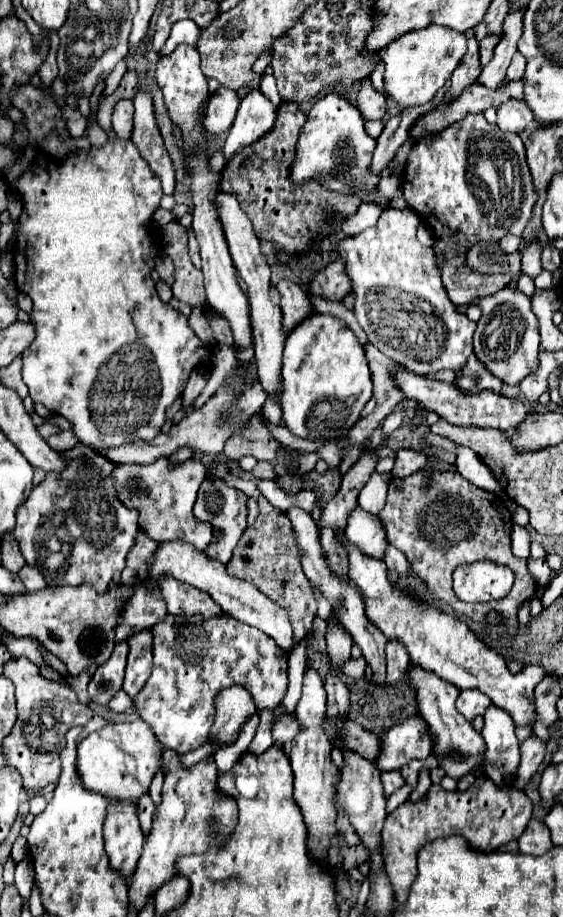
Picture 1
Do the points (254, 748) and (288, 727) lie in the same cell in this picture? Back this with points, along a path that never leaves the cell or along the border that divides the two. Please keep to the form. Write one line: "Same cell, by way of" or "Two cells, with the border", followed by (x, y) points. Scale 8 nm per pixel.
Two cells, with the border (275, 745), (272, 734), (272, 728), (273, 721), (277, 718), (277, 716)

